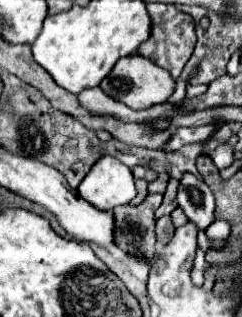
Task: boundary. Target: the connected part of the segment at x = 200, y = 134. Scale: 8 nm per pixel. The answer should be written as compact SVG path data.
M215 125L205 127L179 127L173 131L173 139L163 147L165 151L175 151L187 143L201 143L207 141L215 131Z

